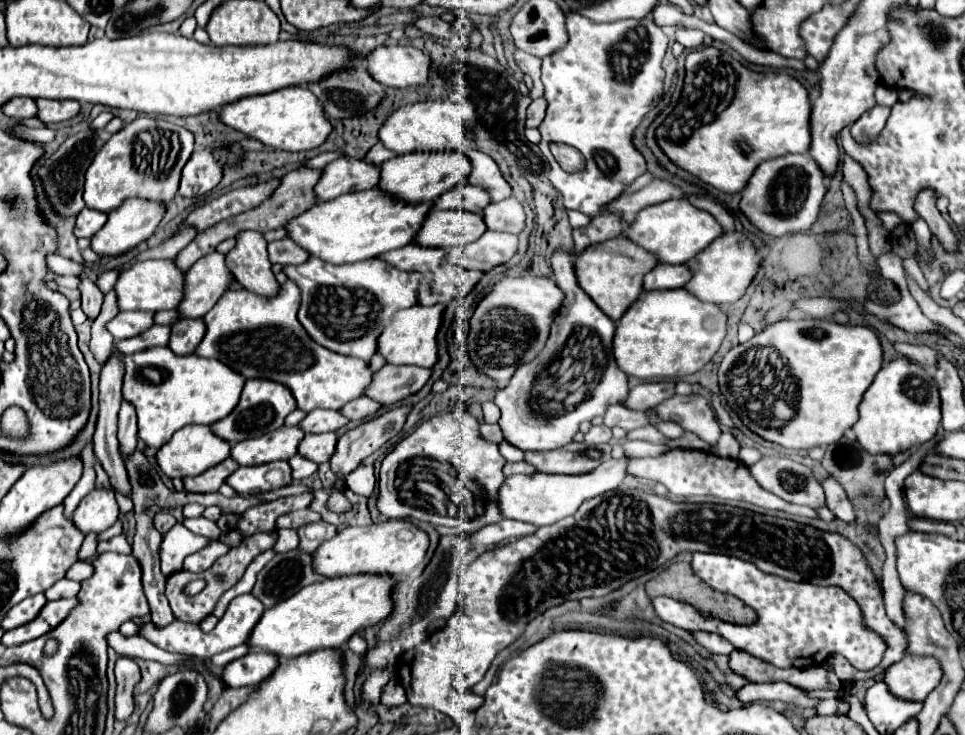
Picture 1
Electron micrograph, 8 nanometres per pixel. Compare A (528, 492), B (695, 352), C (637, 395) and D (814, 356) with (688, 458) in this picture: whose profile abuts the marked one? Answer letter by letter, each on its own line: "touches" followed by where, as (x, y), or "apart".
A: touches (627, 467)
B: apart
C: apart
D: apart

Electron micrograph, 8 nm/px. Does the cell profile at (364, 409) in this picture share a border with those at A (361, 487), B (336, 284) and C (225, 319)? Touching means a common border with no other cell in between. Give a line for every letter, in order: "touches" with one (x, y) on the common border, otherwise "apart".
A: apart
B: apart
C: touches (350, 401)

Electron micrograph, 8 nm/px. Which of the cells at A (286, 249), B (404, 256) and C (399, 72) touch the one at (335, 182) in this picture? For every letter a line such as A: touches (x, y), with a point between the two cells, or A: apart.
A: apart
B: apart
C: apart

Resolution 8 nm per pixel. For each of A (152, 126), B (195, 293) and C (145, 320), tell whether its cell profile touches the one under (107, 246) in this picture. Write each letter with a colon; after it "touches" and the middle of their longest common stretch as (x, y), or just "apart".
A: touches (138, 198)
B: apart
C: apart

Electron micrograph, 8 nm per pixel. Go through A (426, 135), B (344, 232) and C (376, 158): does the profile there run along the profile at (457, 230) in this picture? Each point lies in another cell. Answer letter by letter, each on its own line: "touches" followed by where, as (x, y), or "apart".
A: apart
B: touches (421, 224)
C: apart

